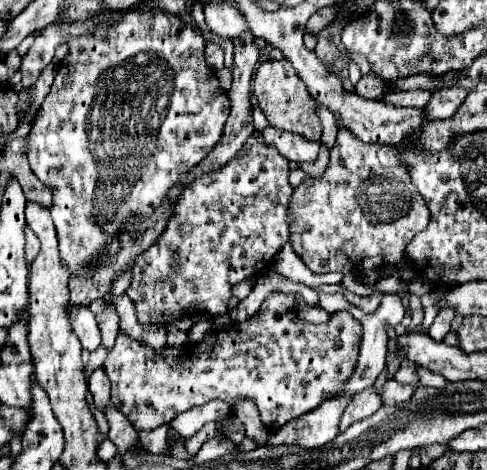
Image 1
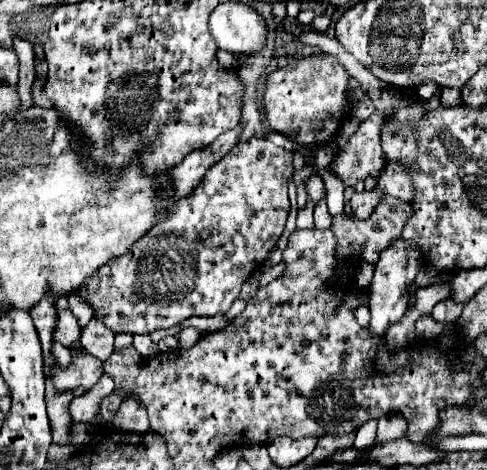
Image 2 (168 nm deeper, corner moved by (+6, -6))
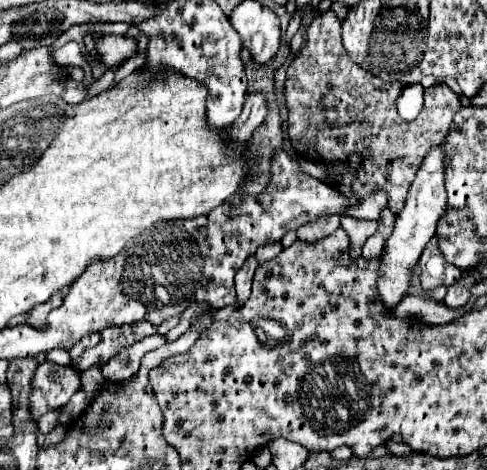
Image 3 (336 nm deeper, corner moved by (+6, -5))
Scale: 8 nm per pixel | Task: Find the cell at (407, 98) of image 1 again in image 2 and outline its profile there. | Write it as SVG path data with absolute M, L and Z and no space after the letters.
M443 88L441 94L442 108L453 108L461 103L461 91L457 88Z

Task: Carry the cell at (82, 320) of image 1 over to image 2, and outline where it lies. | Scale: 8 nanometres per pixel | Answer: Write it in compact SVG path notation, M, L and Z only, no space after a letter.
M67 296L57 298L57 314L59 314L59 324L55 332L55 342L63 344L65 348L73 348L81 340L81 326L79 320L69 310Z

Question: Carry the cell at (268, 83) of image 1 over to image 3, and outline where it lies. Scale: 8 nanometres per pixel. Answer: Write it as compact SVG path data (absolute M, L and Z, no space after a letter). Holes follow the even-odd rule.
M333 11L319 13L307 27L307 41L303 43L299 57L295 57L287 69L287 81L285 81L285 101L287 101L287 111L289 111L287 131L289 131L293 149L299 155L305 153L305 157L311 161L325 163L329 179L333 179L333 183L337 181L337 185L343 191L353 189L353 187L367 189L369 193L373 193L377 189L387 191L391 205L397 205L397 213L399 213L401 207L405 205L407 191L413 183L413 175L417 173L417 167L421 167L421 159L425 157L425 151L429 151L429 147L437 147L445 141L445 135L449 133L449 125L451 125L455 113L461 109L459 97L447 85L437 85L437 87L425 89L425 105L423 105L423 111L419 113L417 121L403 123L397 113L397 107L395 107L401 91L403 91L403 83L385 83L379 77L371 75L369 71L357 67L357 63L353 63L349 59L349 53L345 51L345 47L341 43L341 19L337 19L337 15ZM325 105L335 109L335 117L339 117L337 123L333 123L333 125L327 123L325 109L323 109ZM351 153L357 153L361 157L361 167L357 169L359 175L351 175L351 173L339 175L329 163L331 161L347 163L347 157Z

